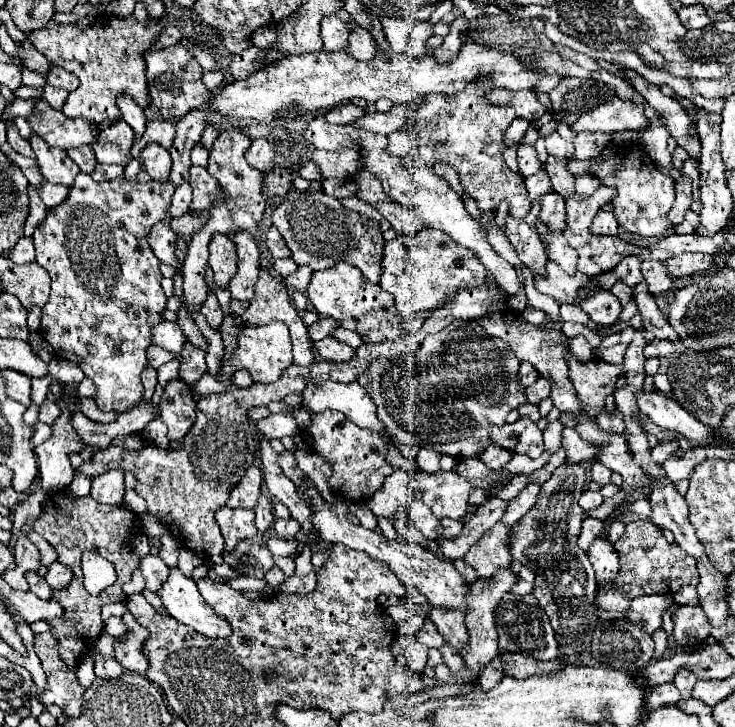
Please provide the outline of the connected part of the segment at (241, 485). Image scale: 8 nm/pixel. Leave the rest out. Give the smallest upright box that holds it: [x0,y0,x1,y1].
[226,466,262,508]

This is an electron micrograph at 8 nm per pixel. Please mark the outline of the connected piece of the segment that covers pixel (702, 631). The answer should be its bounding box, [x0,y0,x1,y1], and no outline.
[672,606,710,650]

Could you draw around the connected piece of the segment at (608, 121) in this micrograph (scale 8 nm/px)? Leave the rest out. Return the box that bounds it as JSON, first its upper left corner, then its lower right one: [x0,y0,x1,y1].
[574,98,650,132]

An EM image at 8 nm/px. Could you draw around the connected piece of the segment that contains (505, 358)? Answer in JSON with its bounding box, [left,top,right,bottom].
[356,320,528,458]

